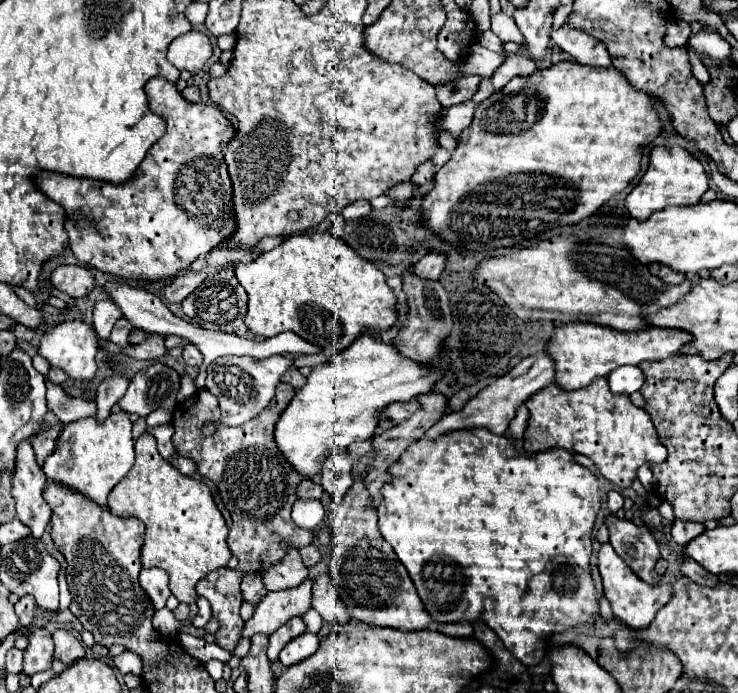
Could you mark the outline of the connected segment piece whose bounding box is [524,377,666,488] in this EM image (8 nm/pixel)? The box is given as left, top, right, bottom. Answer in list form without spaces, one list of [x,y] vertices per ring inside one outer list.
[[[599,377],[582,390],[562,390],[556,384],[546,386],[526,400],[530,410],[524,434],[526,452],[566,448],[588,456],[602,476],[622,488],[630,486],[638,466],[666,460],[666,448],[656,436],[650,414],[632,404],[630,396],[612,394],[606,377]]]

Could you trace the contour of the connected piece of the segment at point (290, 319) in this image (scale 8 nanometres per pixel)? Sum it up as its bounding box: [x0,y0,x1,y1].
[236,232,396,356]

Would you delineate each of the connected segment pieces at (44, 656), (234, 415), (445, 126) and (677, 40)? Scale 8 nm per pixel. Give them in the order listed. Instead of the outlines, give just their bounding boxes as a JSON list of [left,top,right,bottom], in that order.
[[24,628,52,676],[206,356,292,426],[438,100,474,138],[664,18,692,46]]

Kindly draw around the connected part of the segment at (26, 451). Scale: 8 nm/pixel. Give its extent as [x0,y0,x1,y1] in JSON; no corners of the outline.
[12,410,62,538]

